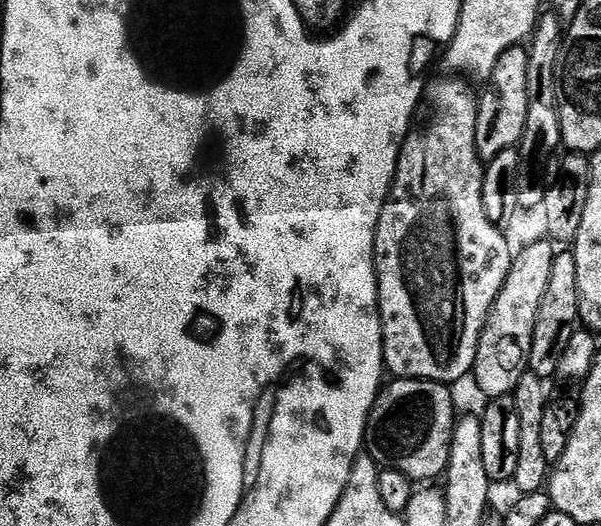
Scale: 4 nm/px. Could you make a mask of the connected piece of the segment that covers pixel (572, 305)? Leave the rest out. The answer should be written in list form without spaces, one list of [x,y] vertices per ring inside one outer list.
[[[570,252],[557,253],[552,259],[546,296],[542,296],[542,304],[538,304],[538,320],[534,320],[534,340],[528,357],[528,370],[545,380],[555,379],[558,360],[562,352],[566,352],[566,344],[570,344],[570,336],[578,328],[579,322],[576,261]]]

